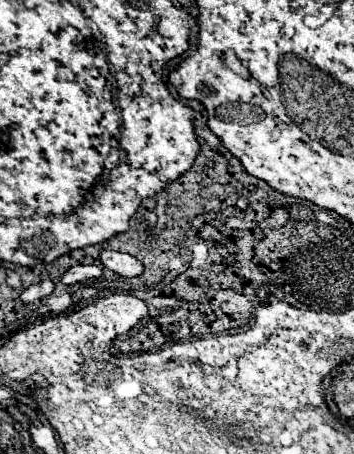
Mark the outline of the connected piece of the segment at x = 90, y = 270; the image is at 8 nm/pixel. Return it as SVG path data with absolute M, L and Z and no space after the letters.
M73 265L71 269L65 271L65 275L61 277L61 281L65 285L73 285L73 283L81 283L85 279L93 279L93 277L99 277L103 271L101 267L97 265Z

